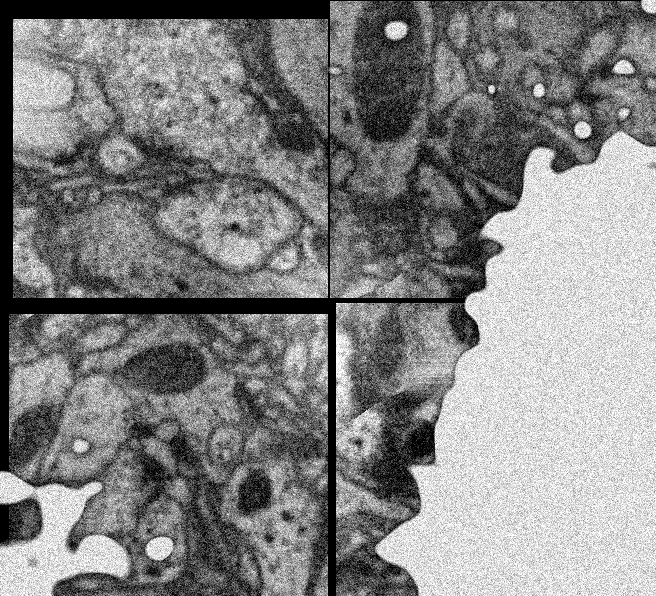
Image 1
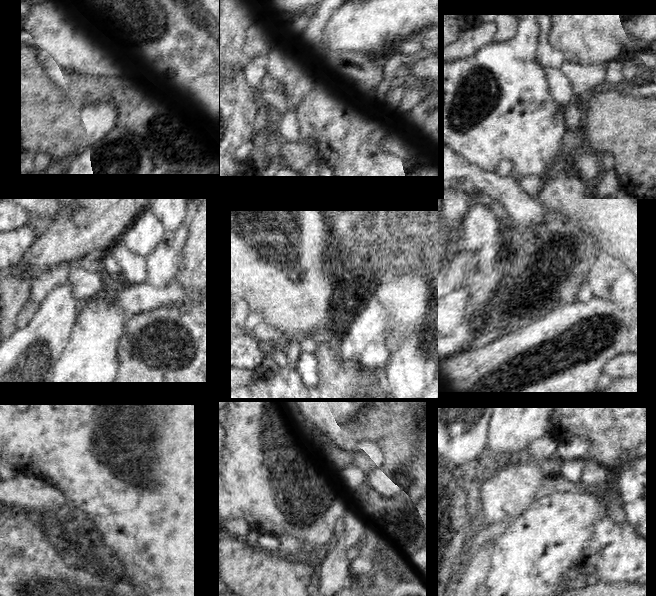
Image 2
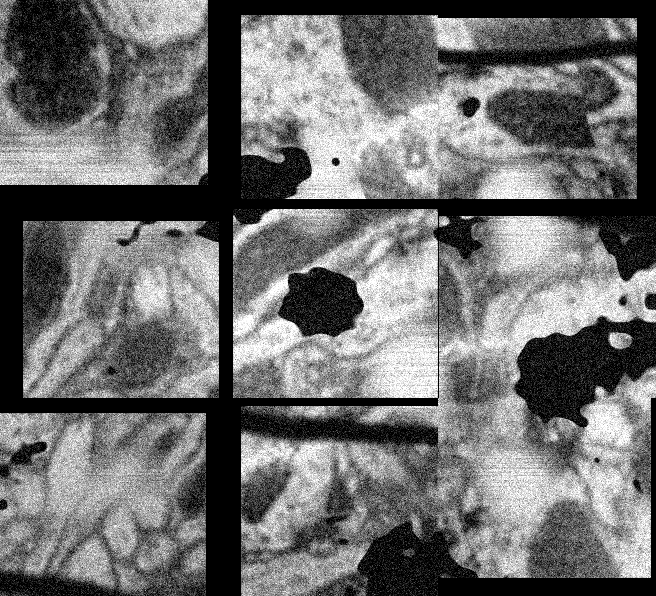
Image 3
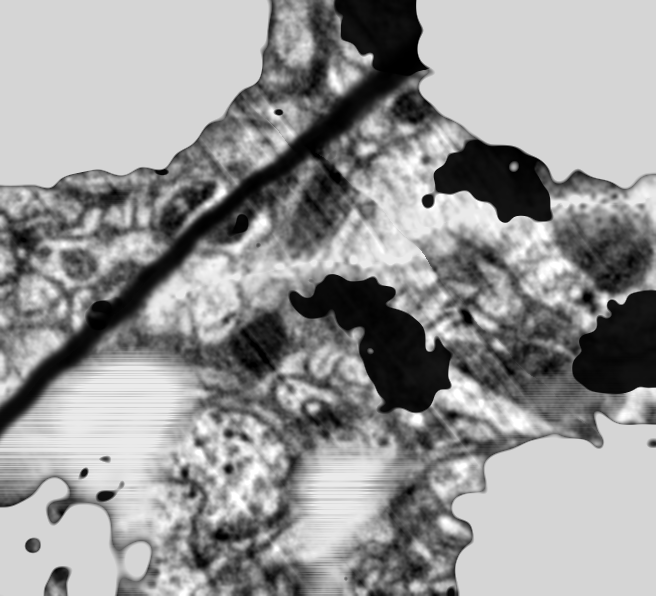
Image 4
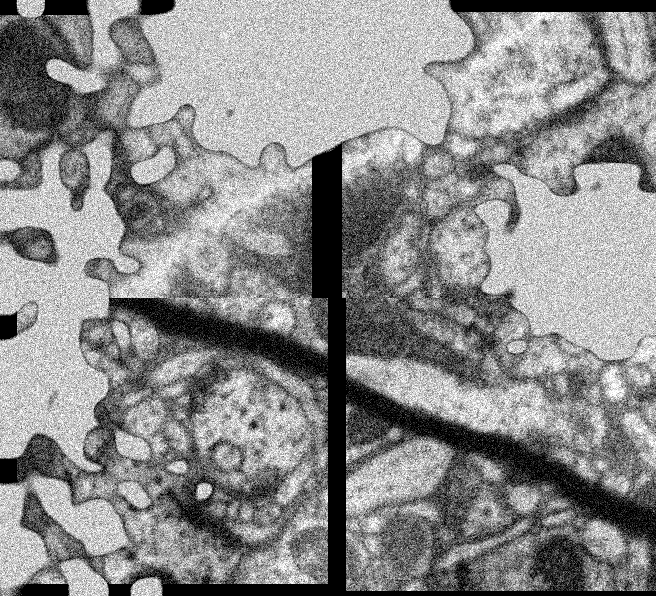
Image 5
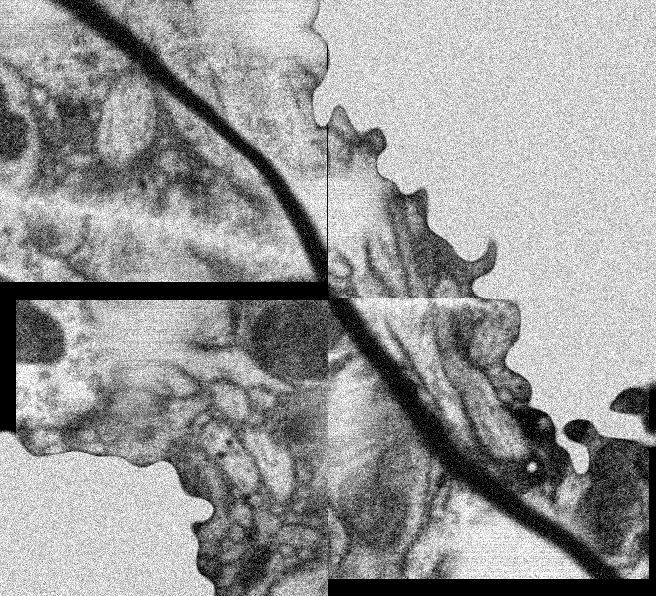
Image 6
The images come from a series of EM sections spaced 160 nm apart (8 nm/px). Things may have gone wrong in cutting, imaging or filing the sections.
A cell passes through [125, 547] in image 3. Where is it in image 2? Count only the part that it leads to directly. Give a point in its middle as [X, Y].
[145, 231]

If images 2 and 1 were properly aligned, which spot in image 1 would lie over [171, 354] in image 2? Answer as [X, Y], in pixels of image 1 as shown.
[190, 374]

